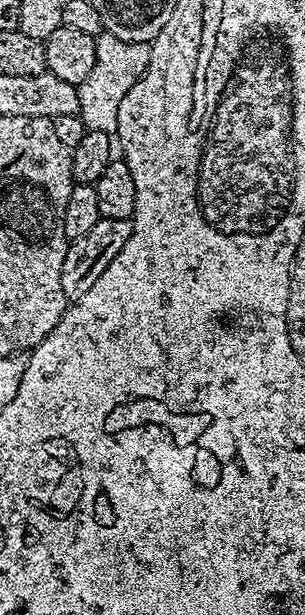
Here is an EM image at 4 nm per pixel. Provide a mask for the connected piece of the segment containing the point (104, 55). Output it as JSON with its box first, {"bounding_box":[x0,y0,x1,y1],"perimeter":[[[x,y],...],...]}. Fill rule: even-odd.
{"bounding_box":[79,35,150,134],"perimeter":[[[109,35],[102,37],[101,43],[98,45],[96,66],[81,85],[79,106],[88,119],[97,114],[97,127],[104,132],[113,134],[116,133],[116,128],[117,131],[119,128],[119,117],[122,115],[123,105],[126,103],[125,95],[132,90],[133,83],[144,74],[145,67],[149,64],[150,45],[145,42],[130,42],[125,38],[120,40],[117,36]]]}

